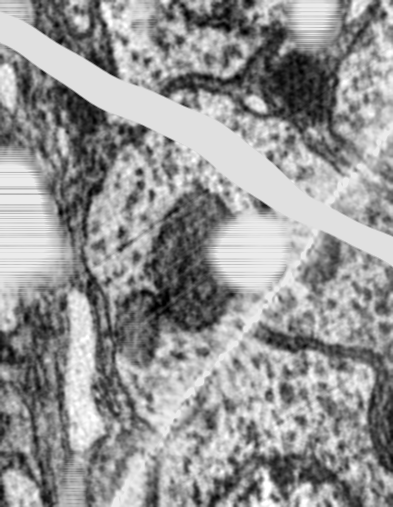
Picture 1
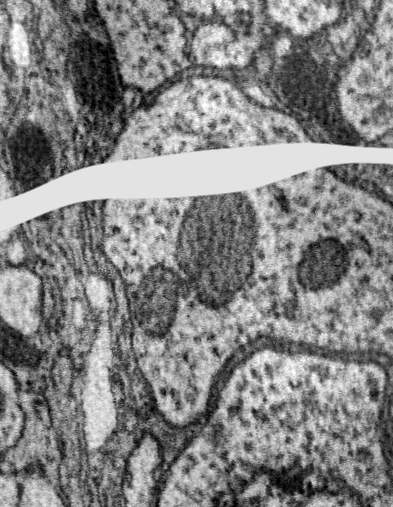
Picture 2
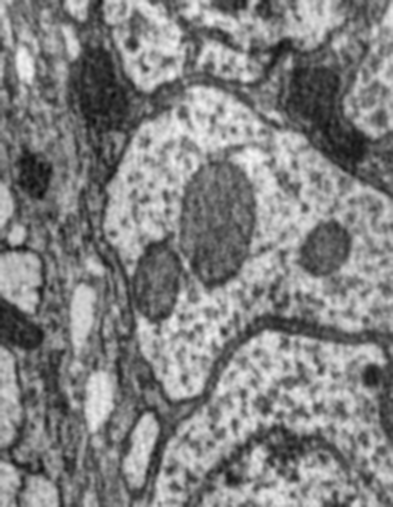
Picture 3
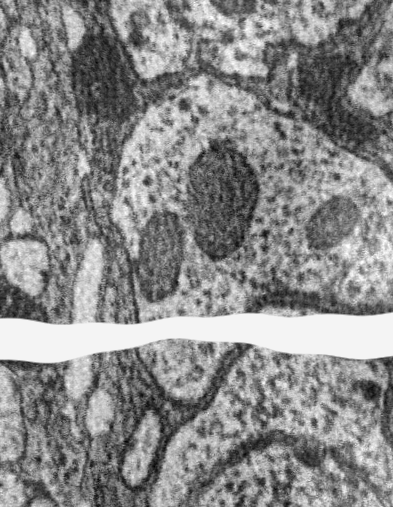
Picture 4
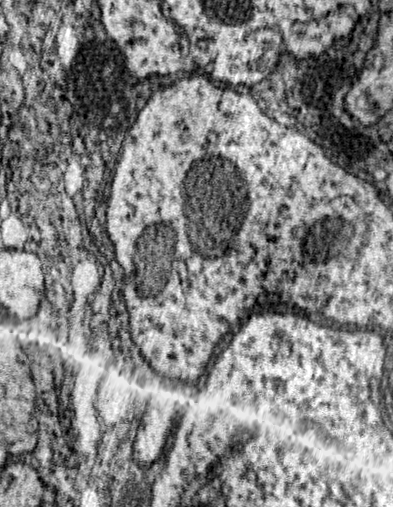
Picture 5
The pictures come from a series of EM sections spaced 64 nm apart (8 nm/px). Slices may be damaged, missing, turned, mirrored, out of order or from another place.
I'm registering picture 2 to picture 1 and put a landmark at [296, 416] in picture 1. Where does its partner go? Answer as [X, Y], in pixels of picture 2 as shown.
[301, 431]

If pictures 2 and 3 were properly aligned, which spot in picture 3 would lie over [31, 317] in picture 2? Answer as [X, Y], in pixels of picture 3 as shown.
[27, 294]

